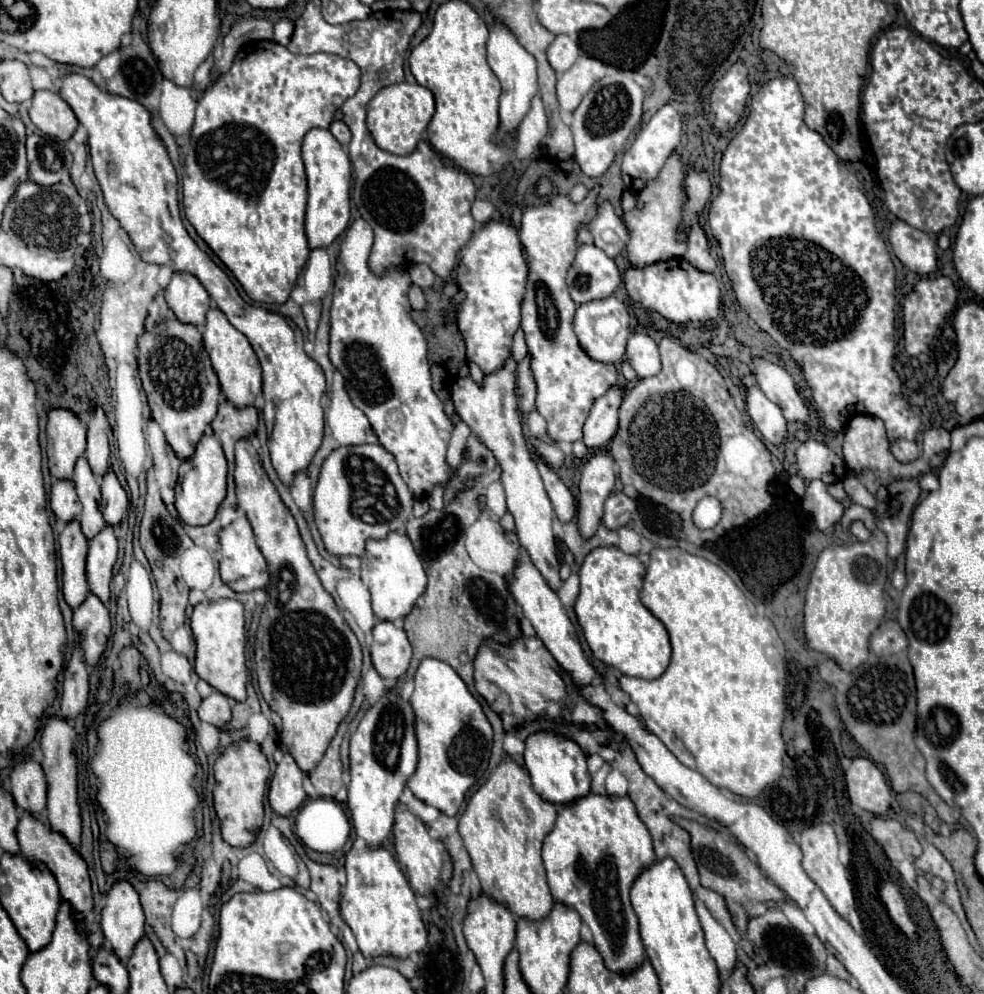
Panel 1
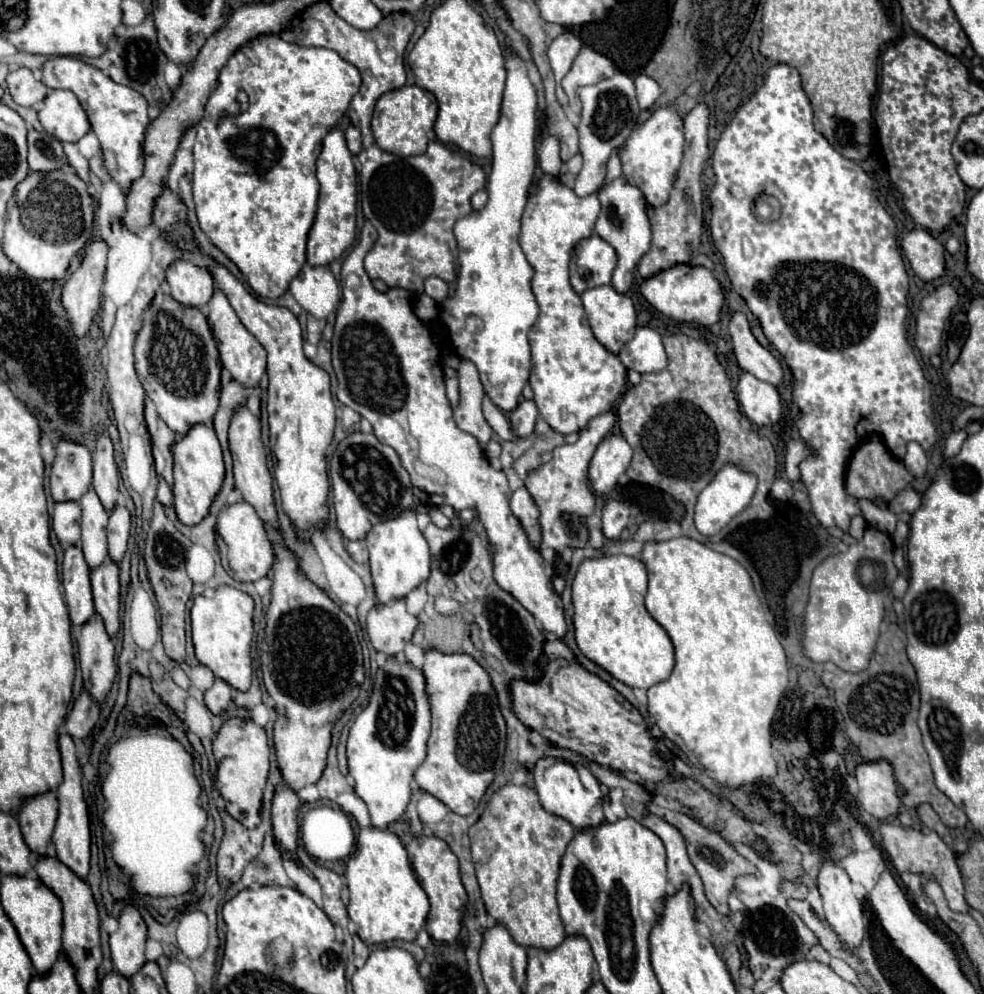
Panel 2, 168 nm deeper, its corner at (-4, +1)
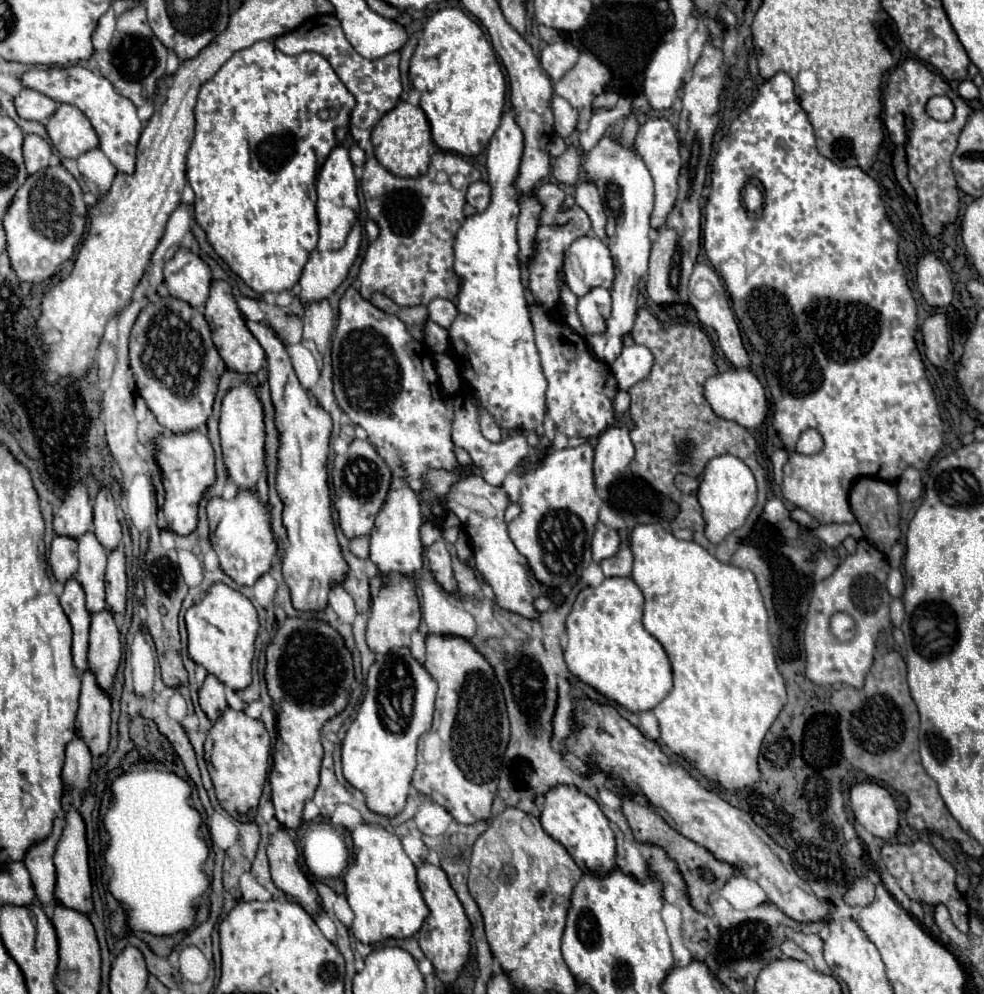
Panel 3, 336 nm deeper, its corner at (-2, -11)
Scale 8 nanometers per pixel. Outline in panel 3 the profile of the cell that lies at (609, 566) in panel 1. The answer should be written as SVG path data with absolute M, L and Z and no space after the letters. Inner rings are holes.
M611 576L599 586L587 586L567 616L569 644L565 662L585 684L631 712L655 708L673 688L669 658L663 646L643 628L643 592L633 578Z

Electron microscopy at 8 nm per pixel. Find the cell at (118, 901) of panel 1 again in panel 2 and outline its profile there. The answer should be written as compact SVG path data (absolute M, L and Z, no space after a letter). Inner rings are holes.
M125 906L125 910L119 916L119 930L111 934L111 958L115 964L115 970L131 978L137 974L145 960L145 940L147 940L147 926L141 918L141 914L133 906Z

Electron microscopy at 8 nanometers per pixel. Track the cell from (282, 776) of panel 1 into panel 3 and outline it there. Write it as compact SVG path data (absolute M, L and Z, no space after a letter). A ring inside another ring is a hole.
M279 824L277 832L271 836L271 842L267 846L267 856L275 886L281 888L285 894L299 898L299 904L311 916L315 916L319 912L317 894L311 894L311 882L299 868L297 846L283 824Z

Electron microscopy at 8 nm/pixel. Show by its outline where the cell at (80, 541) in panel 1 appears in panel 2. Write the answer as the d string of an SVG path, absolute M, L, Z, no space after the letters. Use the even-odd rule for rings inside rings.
M69 546L65 550L61 574L63 574L63 588L65 588L65 602L69 606L69 616L75 626L83 626L95 614L93 596L91 596L91 582L89 582L89 566L83 558L79 546Z

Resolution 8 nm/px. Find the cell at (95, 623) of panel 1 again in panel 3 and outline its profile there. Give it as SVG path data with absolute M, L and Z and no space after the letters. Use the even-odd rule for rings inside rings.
M91 670L83 672L83 686L79 698L79 734L87 742L91 754L97 758L107 752L109 726L111 726L111 700L107 692L97 684Z

